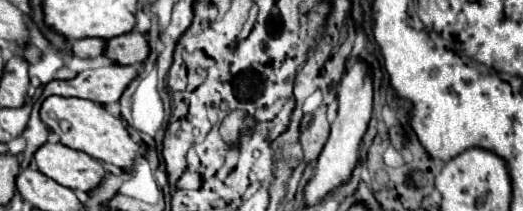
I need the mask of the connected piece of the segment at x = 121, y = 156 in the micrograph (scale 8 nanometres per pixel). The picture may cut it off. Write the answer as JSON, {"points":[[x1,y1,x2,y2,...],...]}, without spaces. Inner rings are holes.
{"points":[[49,95,43,101,39,113,43,117,43,123,55,135,59,135,63,145,67,145,71,149,77,149,77,151,83,151,83,153,87,153,95,159,105,161,105,163,111,163,113,167,119,167,119,169,129,167,137,155,145,153,145,145,135,143,117,117,109,115,101,105,89,103,87,99]]}

